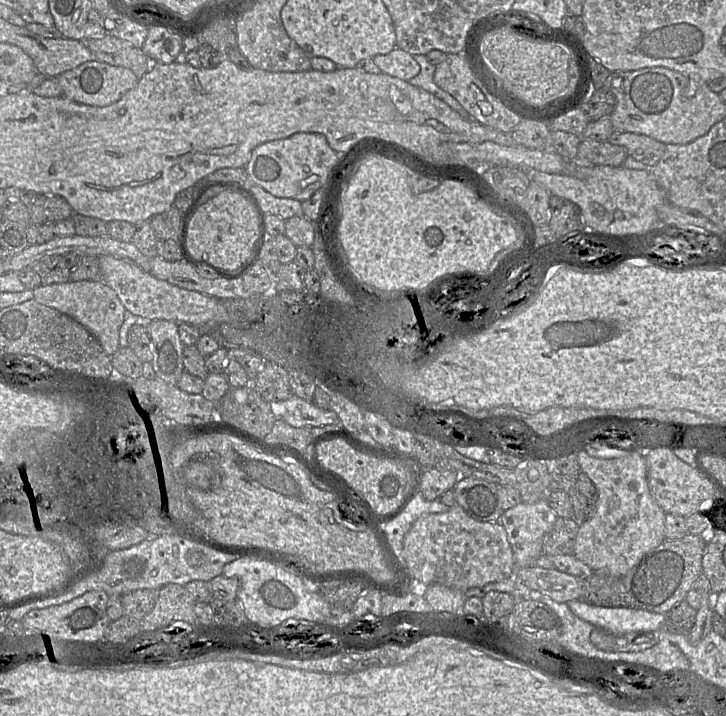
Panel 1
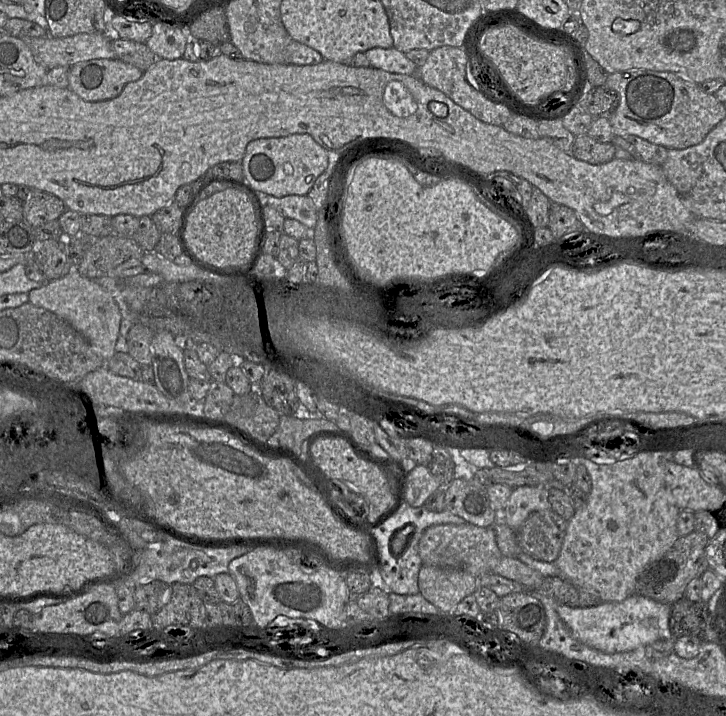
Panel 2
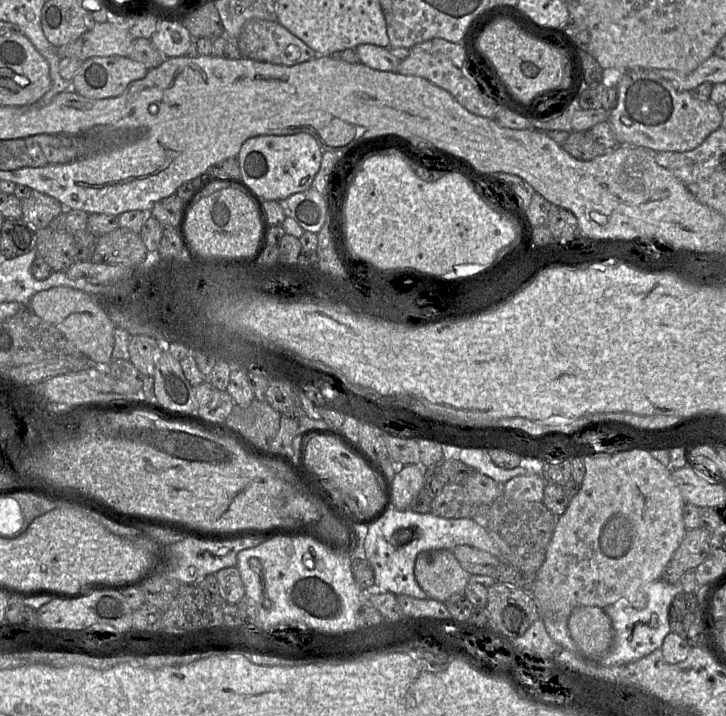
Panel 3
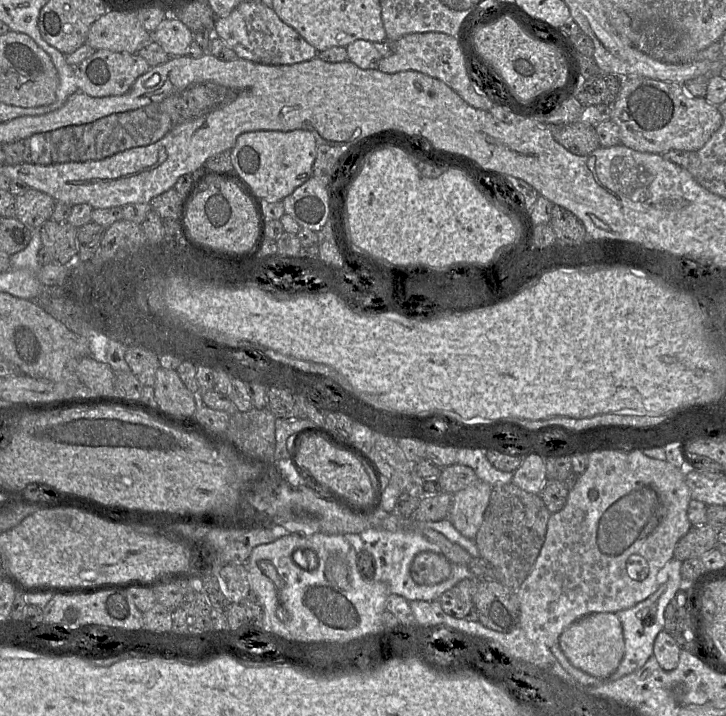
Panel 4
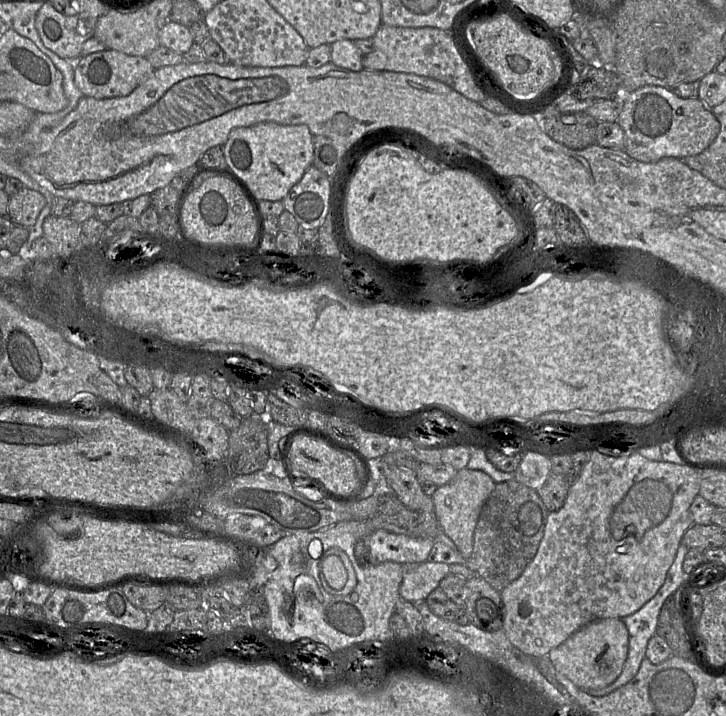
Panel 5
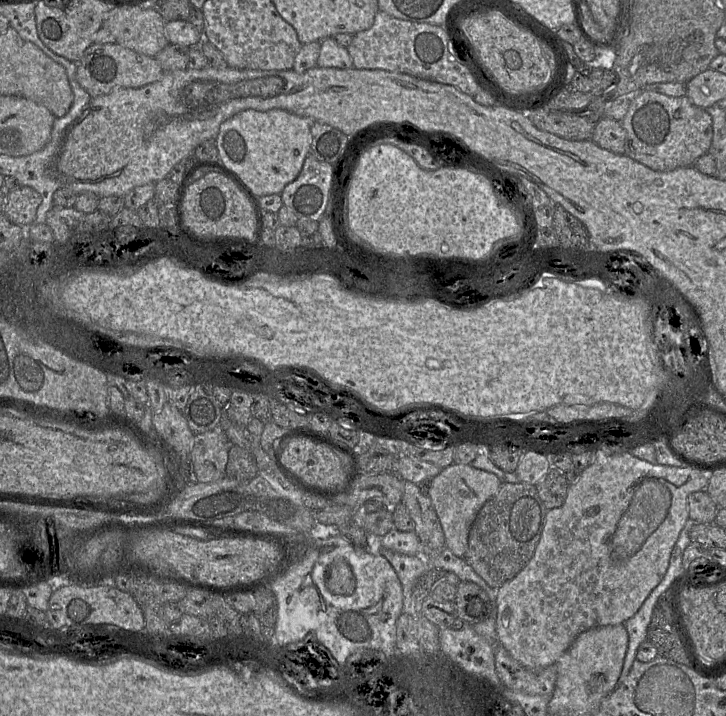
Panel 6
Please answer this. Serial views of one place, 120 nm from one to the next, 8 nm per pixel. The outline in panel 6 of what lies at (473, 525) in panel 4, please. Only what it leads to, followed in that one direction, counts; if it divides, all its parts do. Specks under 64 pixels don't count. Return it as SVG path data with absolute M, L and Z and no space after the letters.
M451 464L443 468L430 481L428 497L439 519L445 546L457 557L463 557L468 547L468 535L477 513L500 487L500 480L493 473L474 468L470 464Z

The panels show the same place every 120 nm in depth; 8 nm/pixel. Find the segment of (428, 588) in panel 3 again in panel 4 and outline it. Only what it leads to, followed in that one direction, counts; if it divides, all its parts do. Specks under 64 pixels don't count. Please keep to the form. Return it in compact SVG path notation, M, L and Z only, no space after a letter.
M423 551L414 557L410 574L417 584L434 585L450 576L451 565L442 553Z

